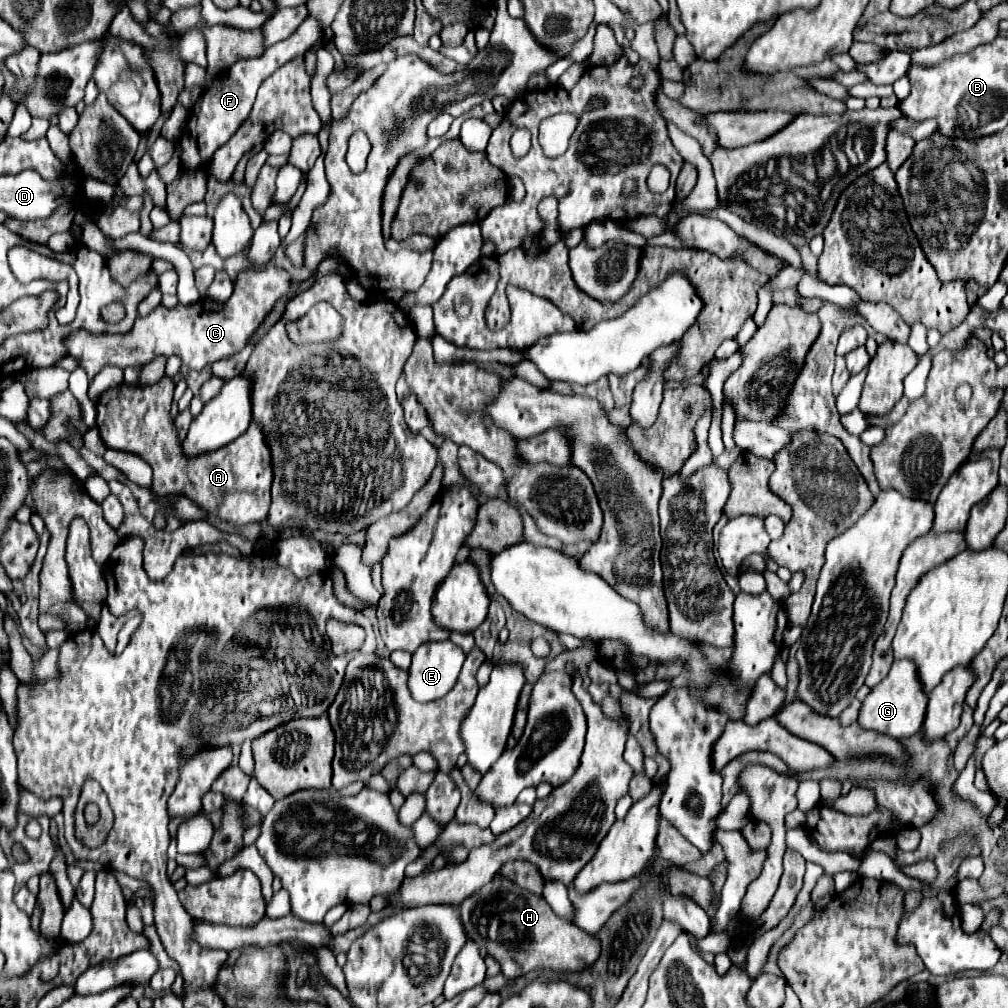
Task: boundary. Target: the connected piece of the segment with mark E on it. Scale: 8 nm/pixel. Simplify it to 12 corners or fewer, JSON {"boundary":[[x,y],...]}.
{"boundary":[[449,639],[413,653],[409,691],[419,703],[447,695],[465,653]]}

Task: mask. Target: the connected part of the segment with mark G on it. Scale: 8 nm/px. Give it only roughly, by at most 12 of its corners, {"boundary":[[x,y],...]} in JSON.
{"boundary":[[909,659],[865,697],[857,723],[893,739],[923,725],[927,695]]}

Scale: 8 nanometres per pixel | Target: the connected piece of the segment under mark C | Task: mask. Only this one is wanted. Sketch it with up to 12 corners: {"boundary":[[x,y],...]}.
{"boundary":[[287,271],[239,275],[225,303],[159,305],[125,335],[65,337],[89,381],[107,365],[179,355],[199,371],[239,353],[279,297]]}

